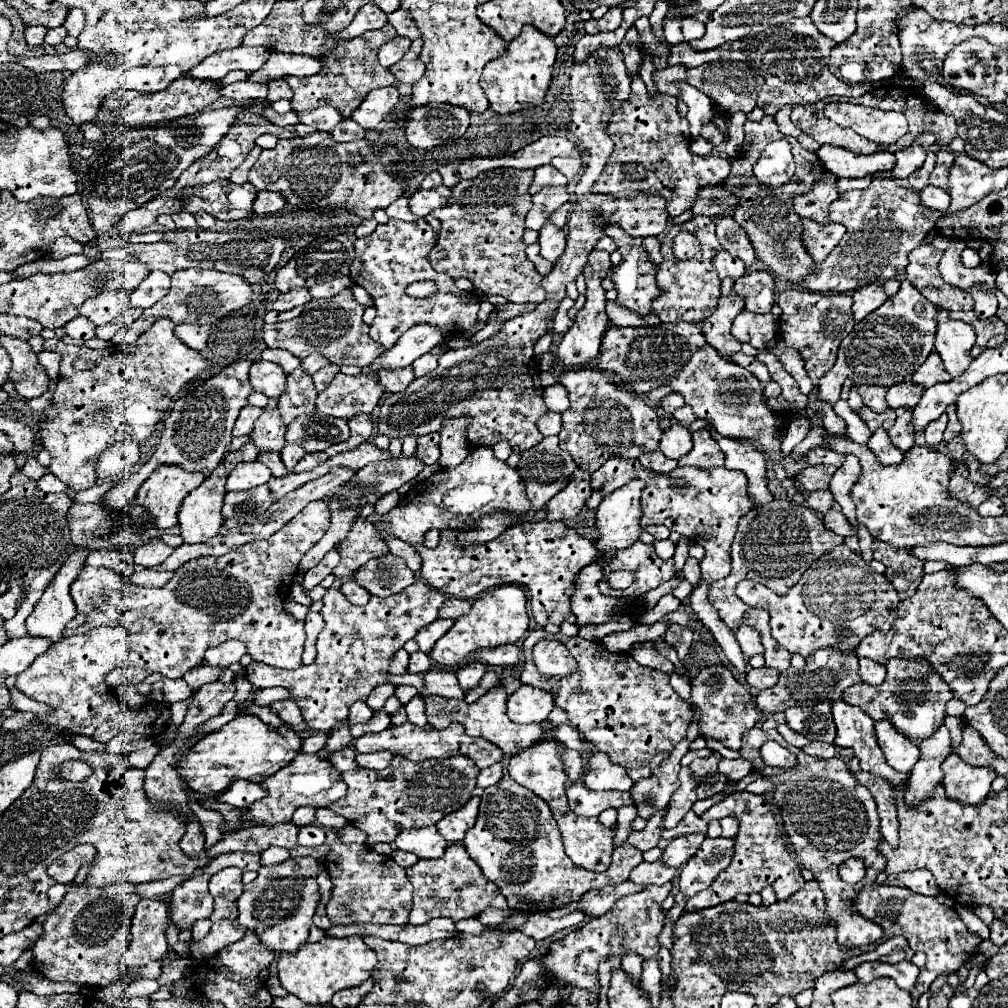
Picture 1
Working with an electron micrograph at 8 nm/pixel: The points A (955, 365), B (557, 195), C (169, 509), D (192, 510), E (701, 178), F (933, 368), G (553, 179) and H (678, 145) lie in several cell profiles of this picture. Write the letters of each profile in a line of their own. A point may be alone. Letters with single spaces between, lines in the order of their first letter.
A
B
C
D
E H
F
G

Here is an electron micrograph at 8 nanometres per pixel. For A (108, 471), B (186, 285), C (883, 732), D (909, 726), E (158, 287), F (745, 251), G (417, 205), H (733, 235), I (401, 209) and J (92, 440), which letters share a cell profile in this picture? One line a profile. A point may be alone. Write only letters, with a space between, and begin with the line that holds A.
A
B
C
D
E
F H
G
I
J

